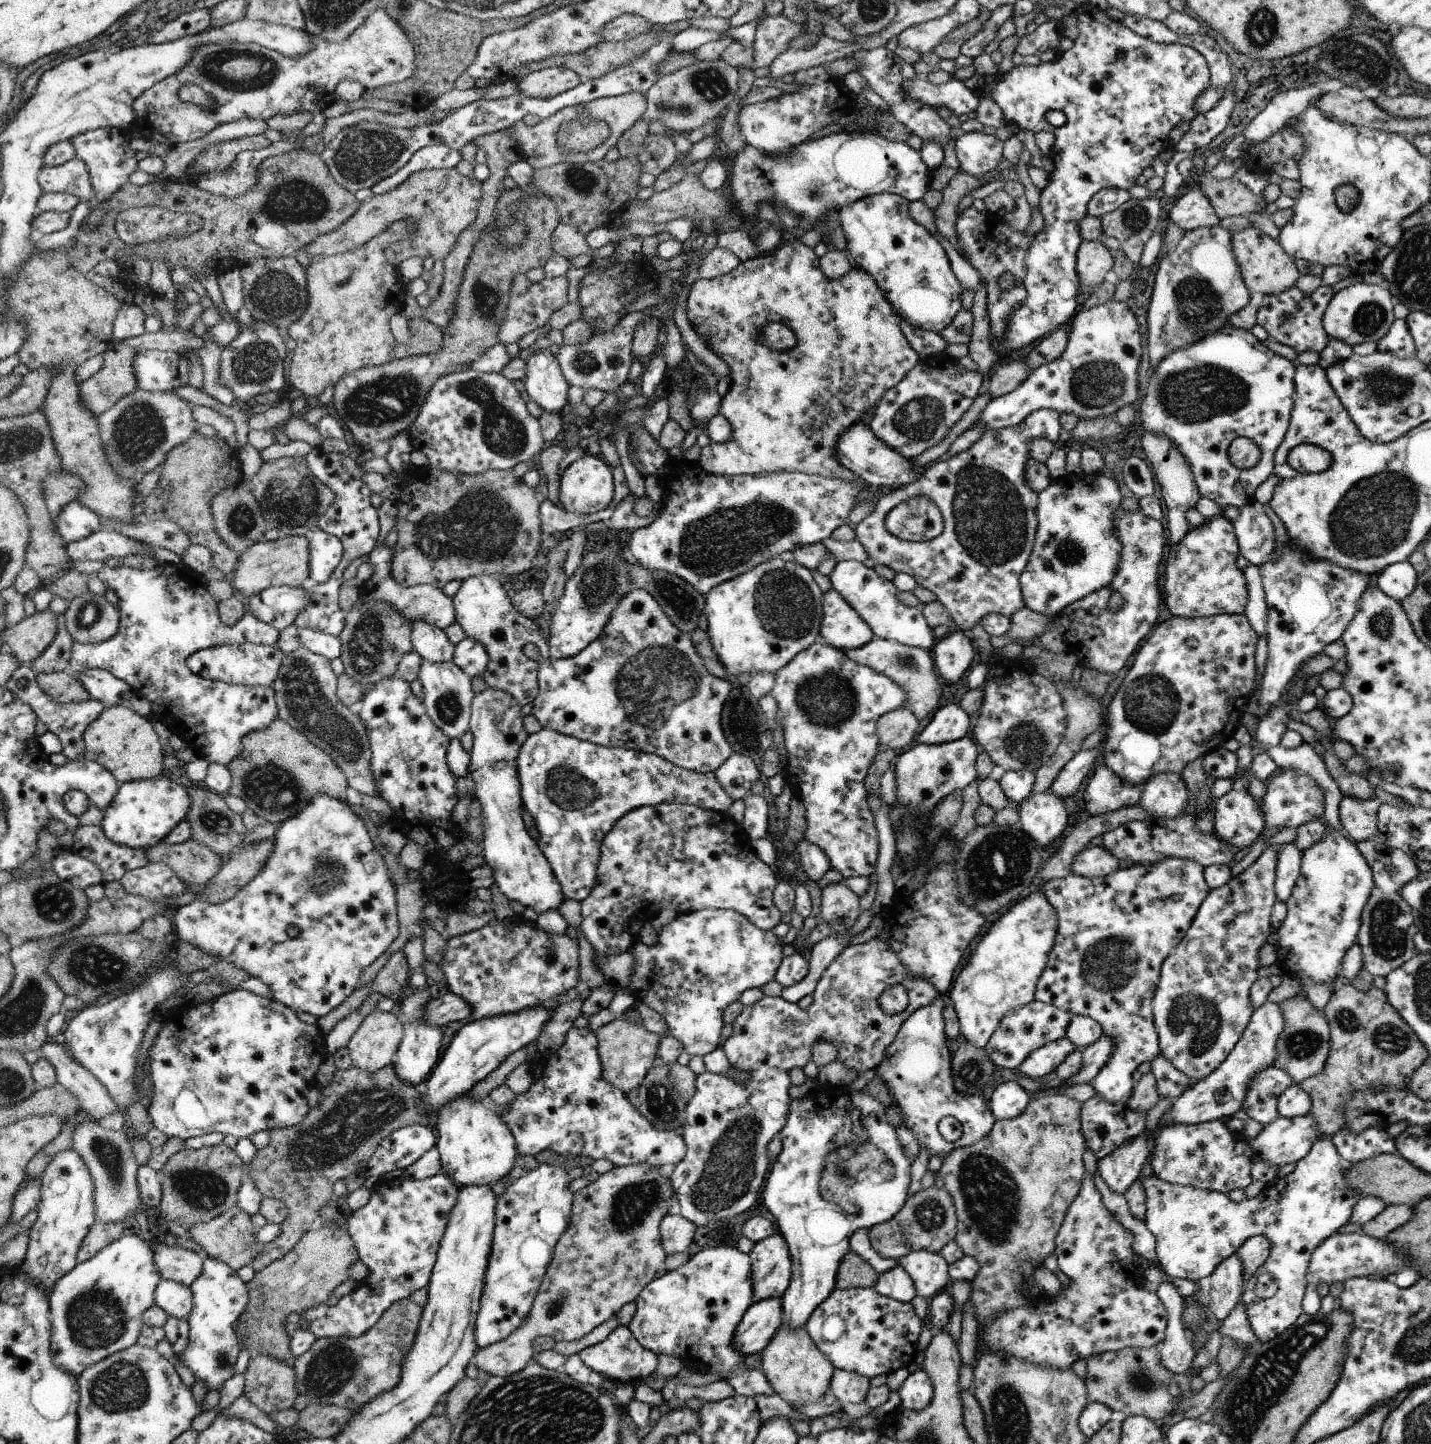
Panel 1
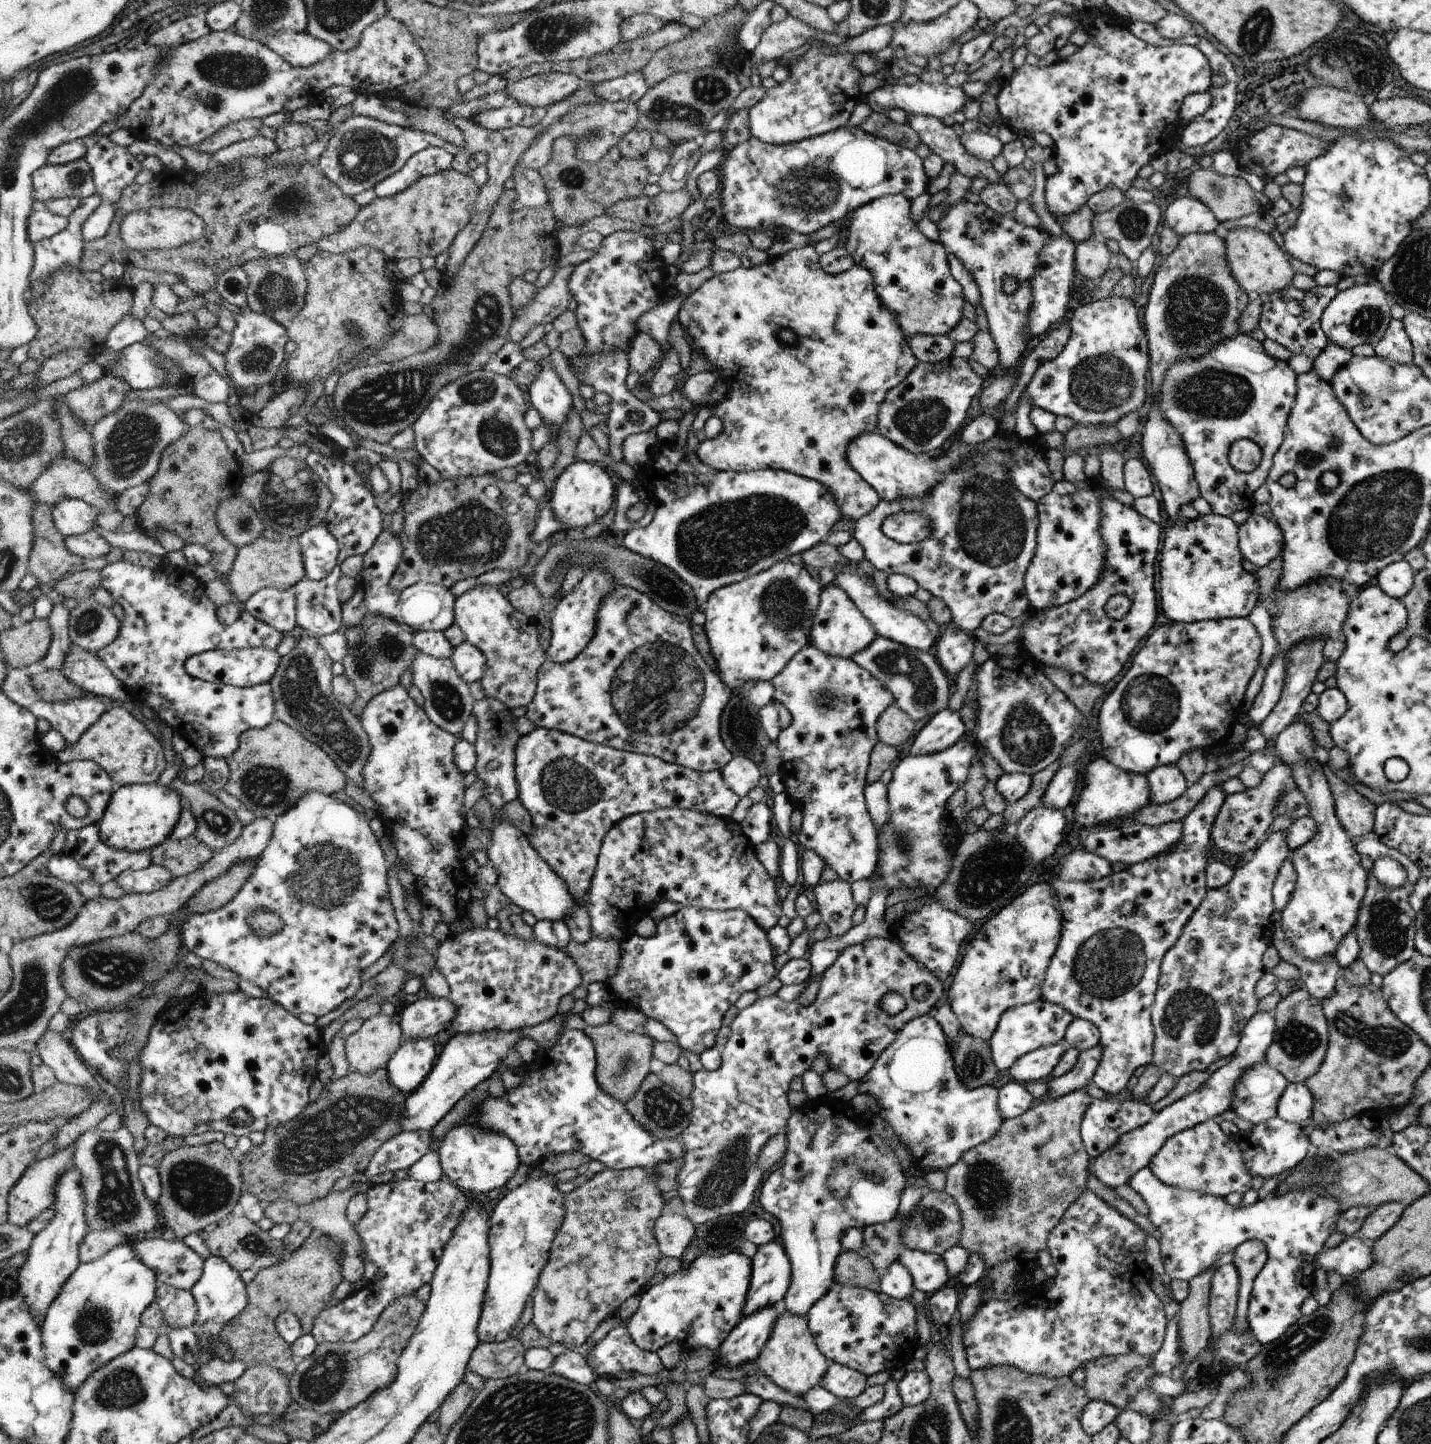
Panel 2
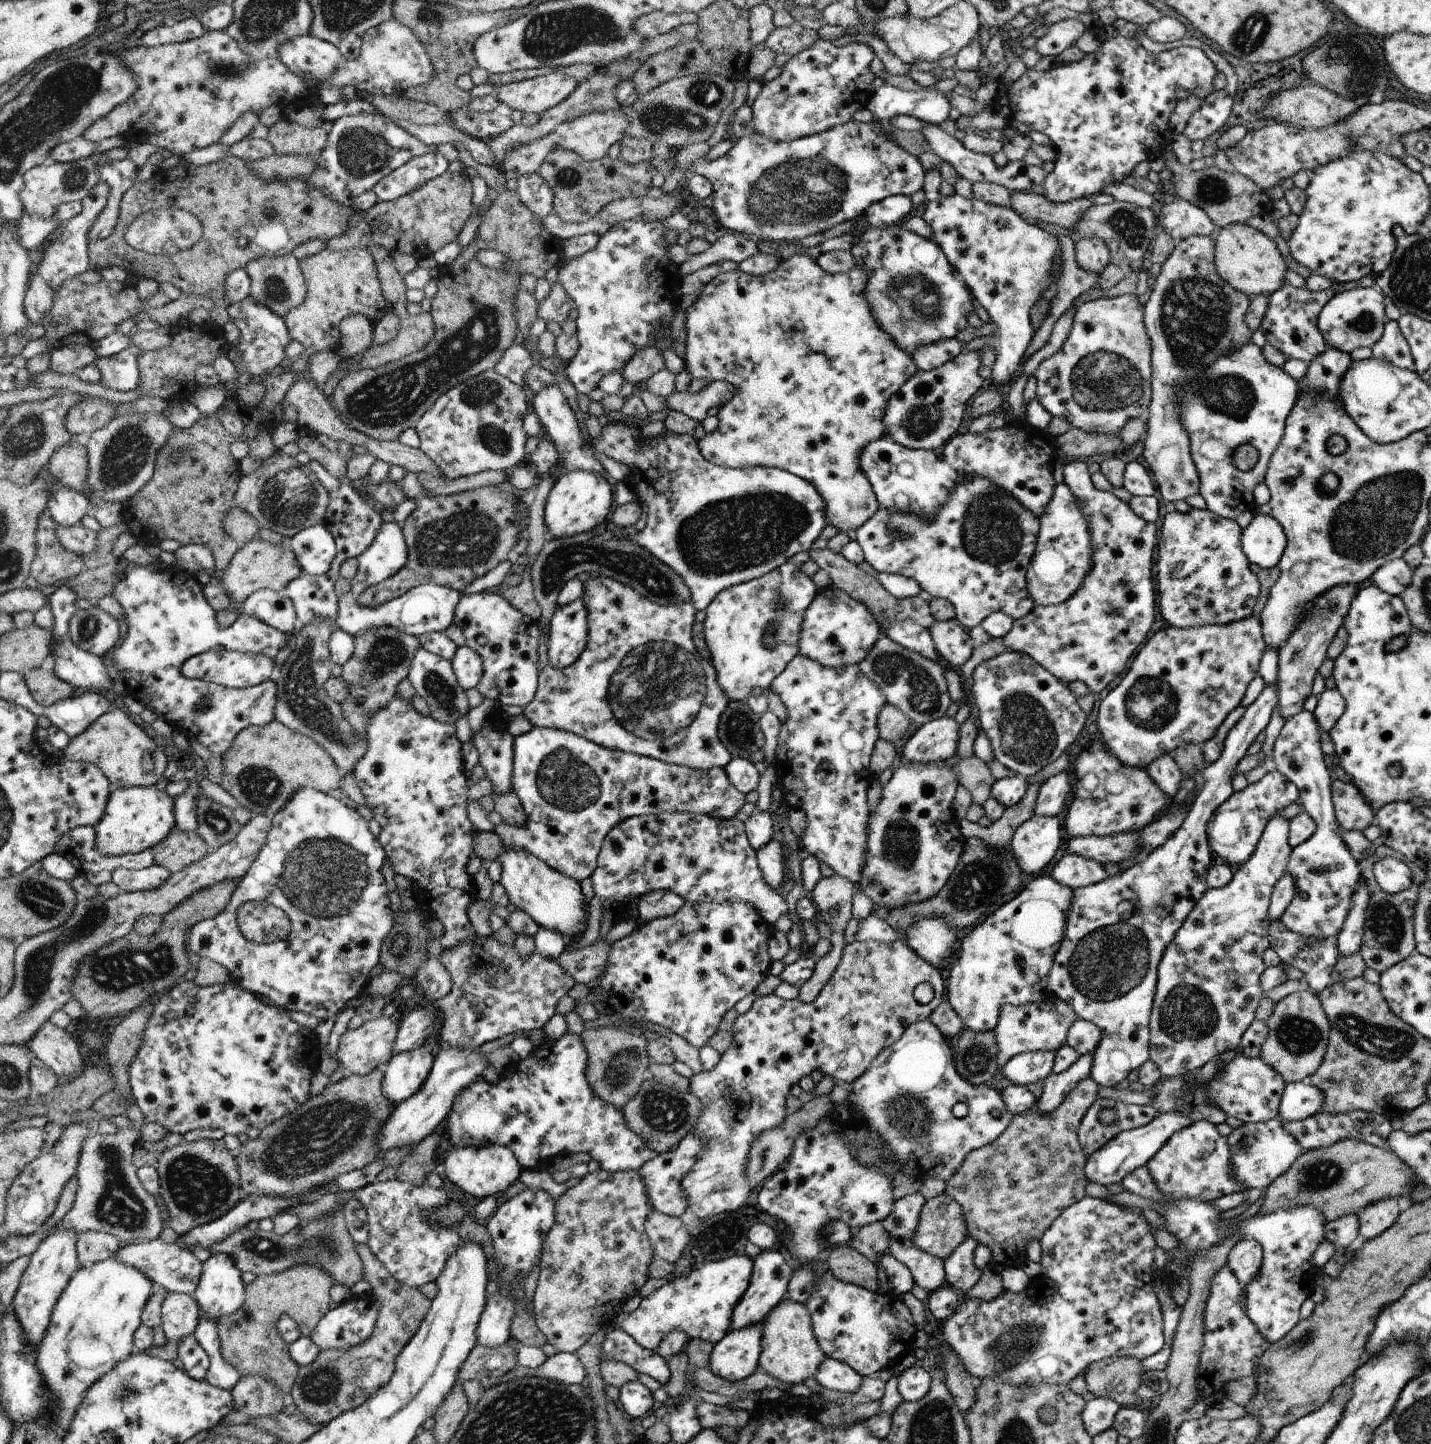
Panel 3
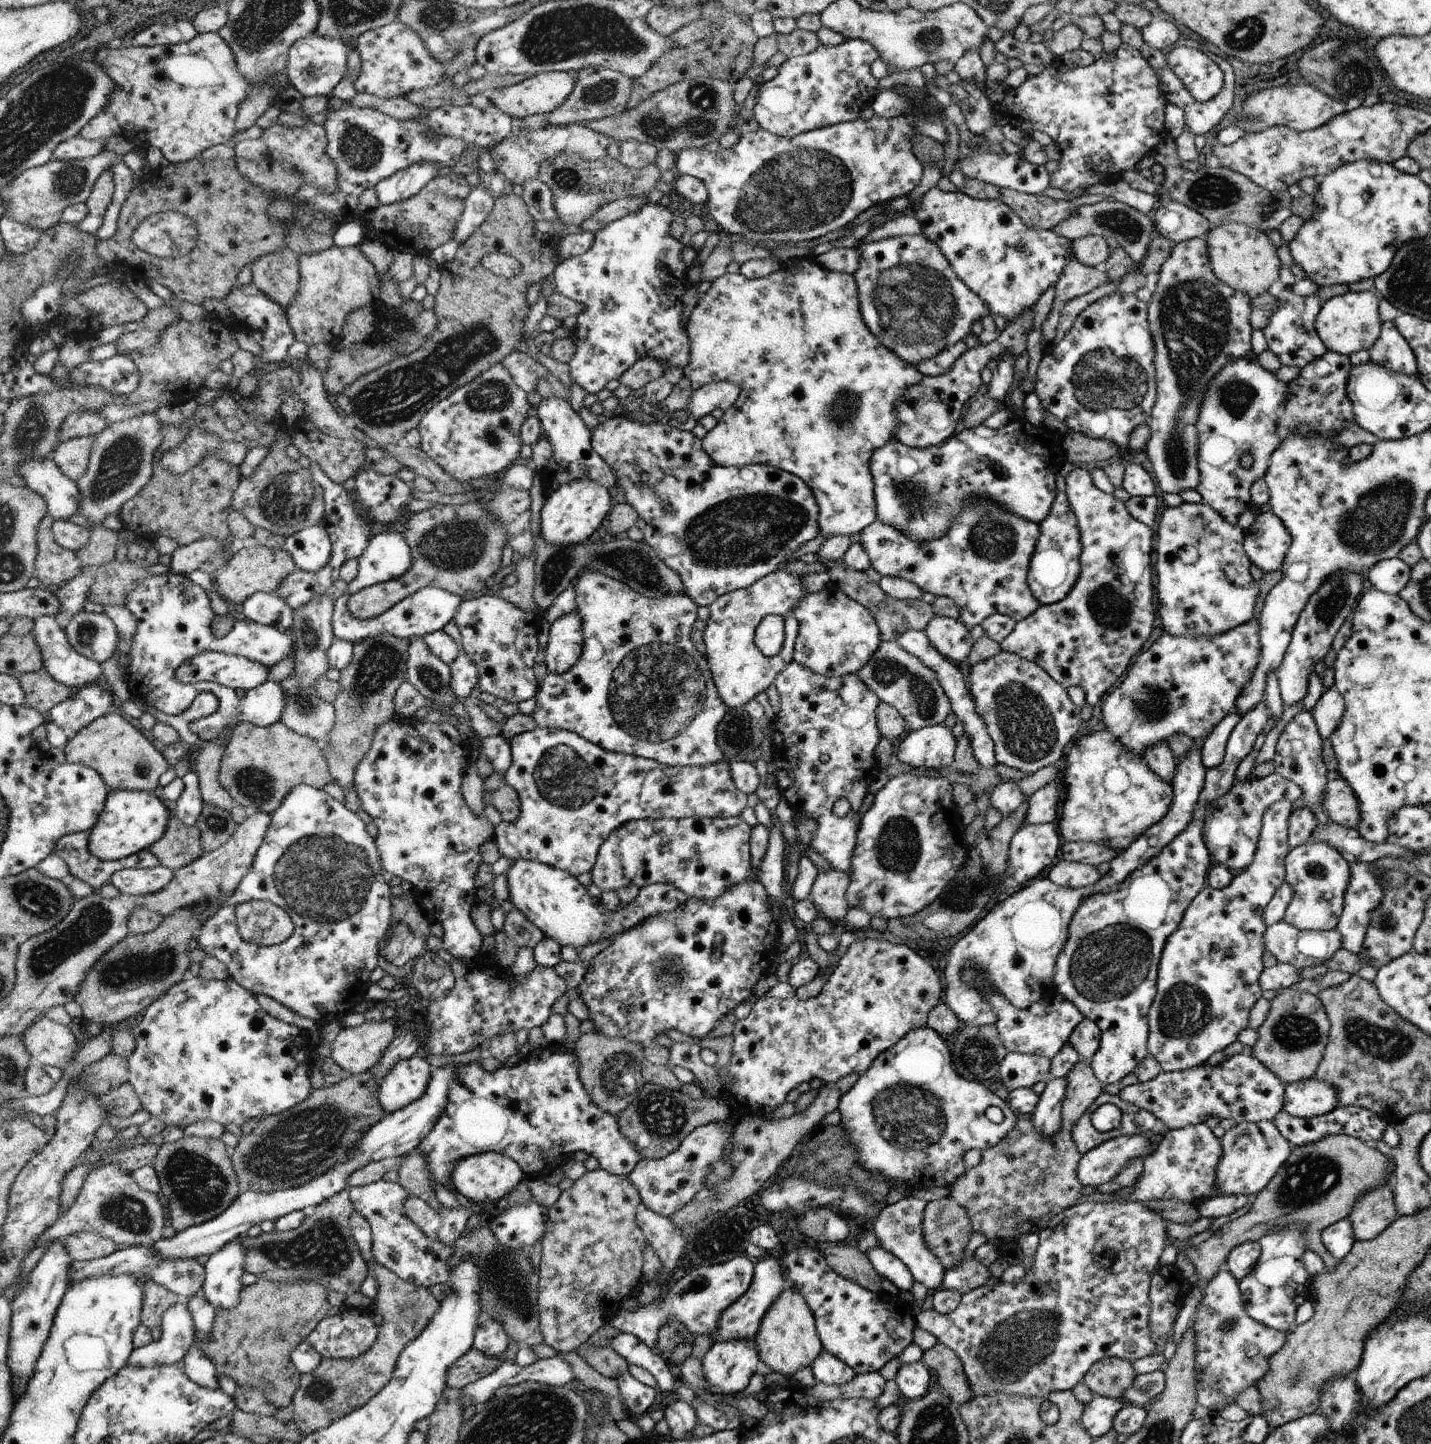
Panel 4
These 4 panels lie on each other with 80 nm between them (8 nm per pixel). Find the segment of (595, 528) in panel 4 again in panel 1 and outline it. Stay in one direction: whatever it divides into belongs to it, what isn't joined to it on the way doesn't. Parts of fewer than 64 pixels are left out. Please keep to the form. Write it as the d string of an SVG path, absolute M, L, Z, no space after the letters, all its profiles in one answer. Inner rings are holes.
M584 454L574 461L560 478L560 506L566 512L578 512L578 514L597 513L605 510L614 498L614 478L612 468L604 462L601 456Z

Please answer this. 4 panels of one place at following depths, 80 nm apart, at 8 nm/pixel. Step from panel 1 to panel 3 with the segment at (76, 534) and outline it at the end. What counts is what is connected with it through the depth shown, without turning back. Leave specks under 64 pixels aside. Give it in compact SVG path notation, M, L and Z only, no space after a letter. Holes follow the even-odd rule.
M60 488L53 494L49 504L50 512L55 517L59 526L82 526L82 520L92 515L91 502L86 494L72 490L72 488Z

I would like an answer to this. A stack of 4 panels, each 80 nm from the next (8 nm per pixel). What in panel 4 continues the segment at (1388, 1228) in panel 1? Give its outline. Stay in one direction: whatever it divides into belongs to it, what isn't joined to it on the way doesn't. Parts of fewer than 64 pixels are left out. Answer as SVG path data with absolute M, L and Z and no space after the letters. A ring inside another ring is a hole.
M1382 1184L1356 1200L1347 1220L1354 1228L1355 1241L1375 1239L1399 1217L1392 1184Z

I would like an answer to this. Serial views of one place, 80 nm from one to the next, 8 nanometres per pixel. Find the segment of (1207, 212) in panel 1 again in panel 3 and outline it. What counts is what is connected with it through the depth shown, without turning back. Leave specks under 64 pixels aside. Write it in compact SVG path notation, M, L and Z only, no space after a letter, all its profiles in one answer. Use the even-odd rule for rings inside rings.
M1176 198L1162 208L1157 216L1157 223L1175 242L1190 236L1211 237L1216 228L1205 210L1180 198Z

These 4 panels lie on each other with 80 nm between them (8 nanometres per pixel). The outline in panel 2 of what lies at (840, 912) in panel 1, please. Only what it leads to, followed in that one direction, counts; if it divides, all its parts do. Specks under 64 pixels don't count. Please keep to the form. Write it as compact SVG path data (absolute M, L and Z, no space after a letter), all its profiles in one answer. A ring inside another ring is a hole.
M841 879L822 882L808 892L831 936L844 936L853 928L852 916L857 905L850 883Z

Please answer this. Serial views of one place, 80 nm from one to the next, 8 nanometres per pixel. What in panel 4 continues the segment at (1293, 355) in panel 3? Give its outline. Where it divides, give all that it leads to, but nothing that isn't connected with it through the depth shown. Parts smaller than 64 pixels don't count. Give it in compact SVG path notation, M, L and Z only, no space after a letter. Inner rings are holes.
M1287 287L1279 292L1276 300L1278 300L1278 306L1268 326L1262 330L1268 342L1268 349L1276 354L1283 366L1298 366L1300 369L1312 360L1324 356L1327 349L1314 329L1314 322L1326 300L1322 300L1318 294L1300 296Z

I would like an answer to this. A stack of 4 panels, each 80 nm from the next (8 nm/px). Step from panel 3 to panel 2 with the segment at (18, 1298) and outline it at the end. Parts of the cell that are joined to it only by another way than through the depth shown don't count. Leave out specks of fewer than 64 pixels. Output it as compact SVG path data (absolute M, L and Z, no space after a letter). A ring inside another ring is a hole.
M72 1166L68 1172L64 1172L58 1178L54 1198L56 1198L52 1206L54 1217L40 1233L35 1234L29 1249L28 1262L20 1270L18 1280L22 1294L26 1296L26 1302L32 1306L36 1318L44 1321L47 1320L48 1310L60 1296L64 1284L67 1284L72 1274L80 1268L81 1247L86 1236L91 1232L88 1212L86 1212L88 1192L84 1186L84 1174L78 1166Z

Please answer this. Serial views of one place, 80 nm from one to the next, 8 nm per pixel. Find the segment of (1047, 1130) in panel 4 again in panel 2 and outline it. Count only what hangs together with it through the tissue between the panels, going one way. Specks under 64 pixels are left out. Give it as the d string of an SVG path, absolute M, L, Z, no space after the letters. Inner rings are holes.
M1099 1045L1080 1053L1075 1068L1066 1072L1064 1076L1055 1077L1048 1082L1048 1099L1052 1100L1076 1090L1086 1089L1093 1082L1100 1058L1102 1046Z

